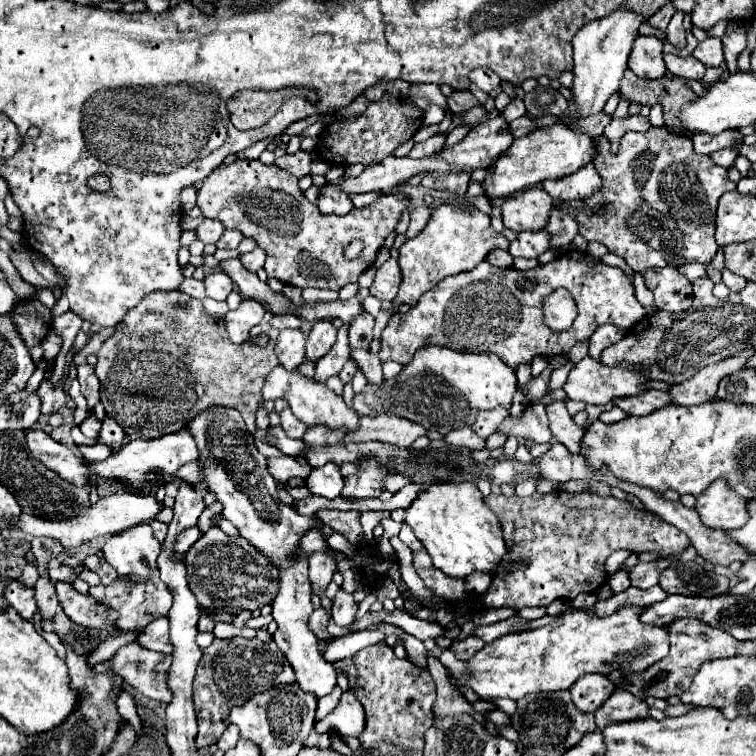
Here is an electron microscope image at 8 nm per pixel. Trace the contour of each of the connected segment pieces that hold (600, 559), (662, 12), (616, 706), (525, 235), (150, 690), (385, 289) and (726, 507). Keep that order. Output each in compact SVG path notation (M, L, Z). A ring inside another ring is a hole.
M555 490L551 494L535 492L529 498L519 496L503 496L489 494L485 504L497 514L505 544L507 556L497 568L497 576L493 578L489 590L479 596L475 602L479 608L513 608L515 612L527 606L549 606L553 600L573 600L581 592L597 592L605 580L605 560L613 550L625 548L629 552L655 552L659 558L671 558L681 554L691 546L689 538L675 526L667 524L659 516L647 510L637 510L627 500L617 500L613 496L599 496L593 492L569 494L565 490Z
M667 4L665 8L659 8L651 18L647 18L649 22L649 26L651 28L657 28L657 30L661 30L661 32L665 32L667 30L667 24L669 24L669 20L671 20L671 16L675 14L675 10L673 10L673 6L671 4Z
M617 688L605 700L605 704L595 710L595 724L601 730L605 728L605 724L627 722L627 720L637 720L637 718L647 718L647 716L649 716L649 708L641 698Z
M545 230L521 232L509 246L509 254L513 258L537 258L547 250L549 250L549 238L545 236Z
M133 642L119 648L115 658L97 664L95 672L117 670L117 674L121 674L125 684L129 684L133 690L141 692L147 698L167 704L173 698L173 692L167 686L169 666L171 666L171 654L153 652ZM117 662L121 662L121 670L117 668Z
M389 258L381 268L377 268L377 274L373 278L373 284L369 288L371 296L379 300L393 300L401 284L401 270L395 258Z
M715 480L703 494L699 494L695 510L705 526L719 530L735 530L749 520L747 500L733 492L725 480Z

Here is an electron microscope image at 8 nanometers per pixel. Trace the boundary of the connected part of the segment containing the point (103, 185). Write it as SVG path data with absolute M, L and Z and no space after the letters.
M103 174L91 176L91 178L87 180L87 184L89 184L89 188L93 188L93 190L99 190L99 192L107 192L107 190L111 188L111 184L109 184L109 178L107 178L107 176L103 176Z

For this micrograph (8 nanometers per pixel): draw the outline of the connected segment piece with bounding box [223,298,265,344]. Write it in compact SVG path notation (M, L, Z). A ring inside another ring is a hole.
M243 300L237 310L231 310L225 314L225 328L229 334L229 340L235 344L241 344L249 340L249 330L259 324L265 316L265 308L257 300Z

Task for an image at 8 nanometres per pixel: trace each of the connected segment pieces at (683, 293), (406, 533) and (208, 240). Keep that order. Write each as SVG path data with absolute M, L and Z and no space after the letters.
M649 268L643 272L645 284L655 292L655 306L667 312L685 312L691 308L691 282L679 276L677 268Z
M403 522L403 526L401 526L401 532L399 532L399 540L403 542L403 544L407 544L413 552L417 552L417 550L421 550L421 542L417 540L417 536L413 534L413 530L409 528L409 524L405 524Z
M205 218L199 228L197 228L197 238L203 242L203 244L215 244L221 234L225 232L223 224L219 220L211 220L211 218Z

